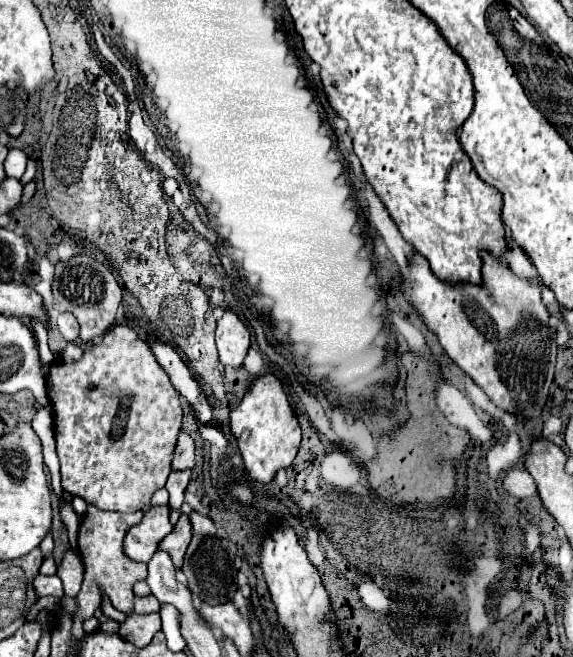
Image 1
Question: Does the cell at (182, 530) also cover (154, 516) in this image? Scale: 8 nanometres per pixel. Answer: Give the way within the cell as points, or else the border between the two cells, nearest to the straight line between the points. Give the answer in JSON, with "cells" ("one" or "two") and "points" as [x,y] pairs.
{"cells":"two","points":[[158,549],[159,545],[161,544],[161,541],[163,541],[163,539],[167,535],[169,535],[169,533],[173,530],[174,527]]}

